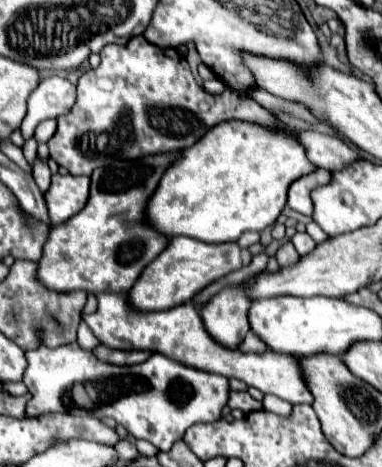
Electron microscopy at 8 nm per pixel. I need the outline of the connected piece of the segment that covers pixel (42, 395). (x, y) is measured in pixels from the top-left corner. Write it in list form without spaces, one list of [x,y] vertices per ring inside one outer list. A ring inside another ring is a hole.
[[[65,343],[55,349],[37,347],[35,351],[27,351],[25,355],[29,365],[25,369],[23,381],[31,393],[31,399],[25,407],[25,417],[37,417],[49,411],[93,415],[97,419],[111,417],[119,425],[123,425],[131,437],[147,439],[159,451],[169,451],[175,441],[183,439],[185,431],[191,425],[217,421],[221,417],[221,409],[227,405],[229,381],[223,375],[187,367],[161,353],[155,353],[145,363],[137,363],[131,367],[119,367],[99,361],[93,351],[81,349],[77,343]],[[77,383],[85,385],[93,401],[89,409],[81,409],[73,401],[73,387]]]

